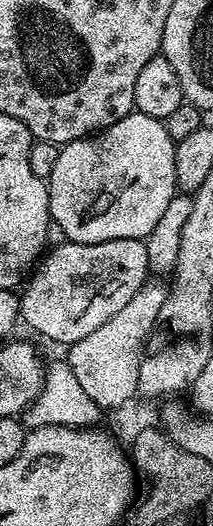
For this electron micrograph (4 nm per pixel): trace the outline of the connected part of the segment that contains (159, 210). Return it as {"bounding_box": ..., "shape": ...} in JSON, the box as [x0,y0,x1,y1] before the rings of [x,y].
{"bounding_box":[48,110,176,244],"shape":[[[135,110],[102,132],[61,145],[48,181],[51,221],[60,224],[72,243],[96,244],[122,237],[145,238],[176,195],[175,143],[163,121]]]}

